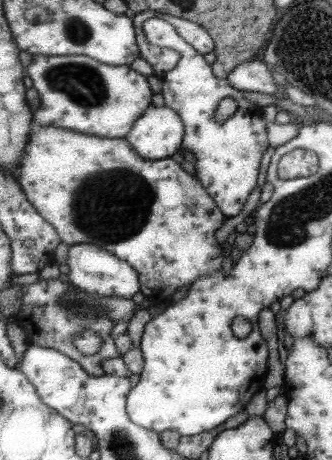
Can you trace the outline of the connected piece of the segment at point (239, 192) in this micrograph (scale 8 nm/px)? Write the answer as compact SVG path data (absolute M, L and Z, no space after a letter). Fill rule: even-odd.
M151 18L141 24L141 30L149 44L169 48L177 54L177 66L163 76L161 96L165 106L175 110L185 124L185 142L181 142L181 152L177 154L193 154L195 156L195 172L201 184L209 190L211 198L217 198L217 206L225 210L225 216L237 216L243 210L243 204L251 190L255 188L259 158L267 148L265 136L265 120L261 116L261 108L253 106L243 98L241 90L235 90L227 80L215 78L211 74L211 64L203 60L165 20ZM223 98L233 98L237 102L237 110L221 124L213 122L213 114L217 104Z

